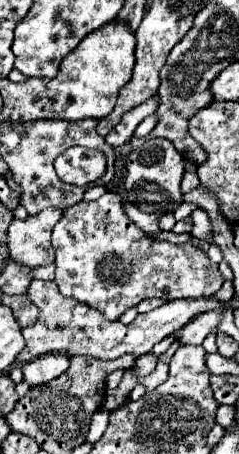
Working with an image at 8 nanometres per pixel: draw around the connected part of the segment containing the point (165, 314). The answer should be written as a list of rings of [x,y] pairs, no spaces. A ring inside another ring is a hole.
[[[32,279],[28,293],[30,301],[40,309],[38,319],[34,325],[24,327],[22,335],[26,339],[26,347],[16,357],[18,365],[30,363],[38,359],[40,355],[48,353],[60,353],[60,355],[90,355],[94,359],[118,359],[124,353],[132,355],[144,355],[152,351],[152,347],[162,341],[166,335],[174,333],[176,329],[184,327],[192,317],[208,311],[218,309],[220,303],[212,299],[182,299],[182,301],[168,301],[162,307],[138,315],[130,325],[124,325],[120,321],[106,321],[100,311],[94,311],[94,307],[88,307],[86,303],[80,303],[72,297],[64,297],[54,281],[40,281]]]

